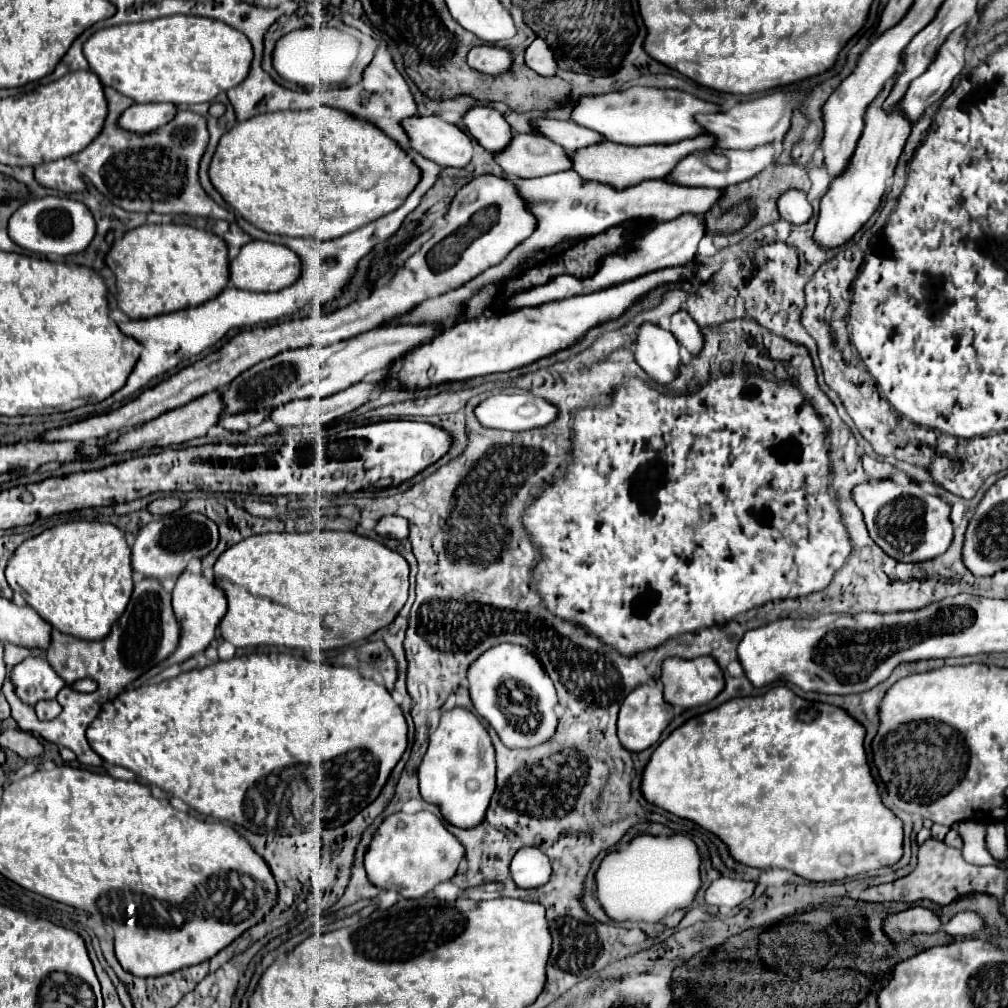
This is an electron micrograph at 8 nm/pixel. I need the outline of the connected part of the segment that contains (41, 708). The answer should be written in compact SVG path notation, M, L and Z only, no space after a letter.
M41 700L35 704L35 712L39 720L53 720L61 714L61 704L57 700Z

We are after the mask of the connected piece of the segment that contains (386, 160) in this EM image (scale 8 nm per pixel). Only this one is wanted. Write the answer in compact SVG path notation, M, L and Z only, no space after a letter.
M317 106L311 110L303 110L303 112L257 114L257 116L249 118L247 122L235 124L227 134L221 136L217 152L211 160L209 176L211 176L213 186L221 192L221 196L253 226L257 226L269 234L311 236L311 238L319 238L319 240L333 240L335 236L353 232L355 228L361 228L363 224L369 224L371 220L377 220L379 216L387 216L387 212L393 212L395 208L399 208L399 204L403 204L403 200L413 192L415 184L419 182L421 172L419 172L419 166L411 160L411 156L403 148L399 148L399 144L395 144L389 136L383 136L383 132L379 132L379 128L375 128L375 124L367 124L367 120L359 120L357 116L351 116L339 108Z

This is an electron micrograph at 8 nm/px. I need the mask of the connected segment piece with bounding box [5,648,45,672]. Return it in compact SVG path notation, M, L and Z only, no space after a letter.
M11 648L5 650L5 666L11 672L11 668L15 668L15 664L23 662L27 656L45 656L45 652L39 650L27 650L27 648Z

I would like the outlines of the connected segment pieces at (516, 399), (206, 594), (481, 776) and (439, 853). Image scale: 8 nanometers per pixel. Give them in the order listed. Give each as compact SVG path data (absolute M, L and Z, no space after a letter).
M497 394L479 402L475 416L485 428L521 432L553 422L557 408L531 394Z
M185 570L177 578L177 584L175 584L171 596L173 596L173 612L175 612L175 616L179 616L177 620L183 626L183 636L179 640L179 646L177 646L175 654L171 654L161 664L161 668L169 668L169 666L175 666L175 664L181 664L187 658L195 656L197 652L203 652L217 638L215 636L217 634L217 626L219 626L221 618L227 612L227 596L225 596L225 592L215 584L213 578L205 578L203 574L193 574L189 570Z
M453 708L441 714L439 726L429 738L429 750L419 766L419 788L423 800L439 806L449 824L475 828L483 822L487 804L495 792L495 764L489 734L473 712Z
M425 810L417 814L397 812L387 816L379 826L365 854L365 870L371 884L377 888L395 888L403 898L421 898L431 894L437 884L451 880L457 874L463 856L465 848L451 832L447 832L435 814Z

